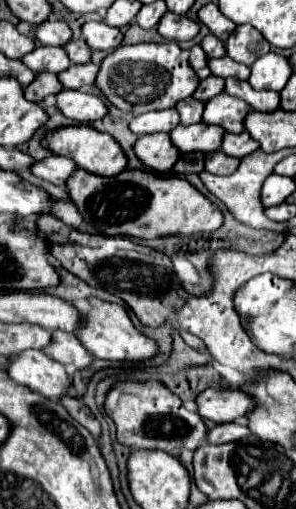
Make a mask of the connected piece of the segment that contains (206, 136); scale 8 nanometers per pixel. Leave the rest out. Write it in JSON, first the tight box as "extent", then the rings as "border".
{"extent":[171,125,225,153],"border":[[[179,125],[177,129],[171,131],[171,139],[181,149],[181,153],[191,153],[191,151],[201,151],[201,153],[211,153],[221,147],[221,137],[225,135],[225,129],[219,129],[217,125]]]}

